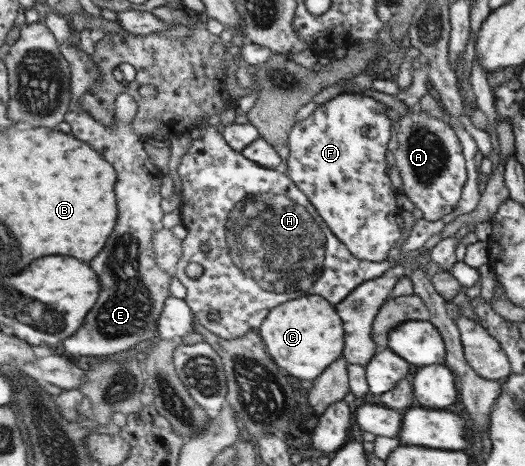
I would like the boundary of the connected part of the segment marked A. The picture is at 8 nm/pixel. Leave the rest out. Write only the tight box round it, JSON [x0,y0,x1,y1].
[392,108,467,222]

